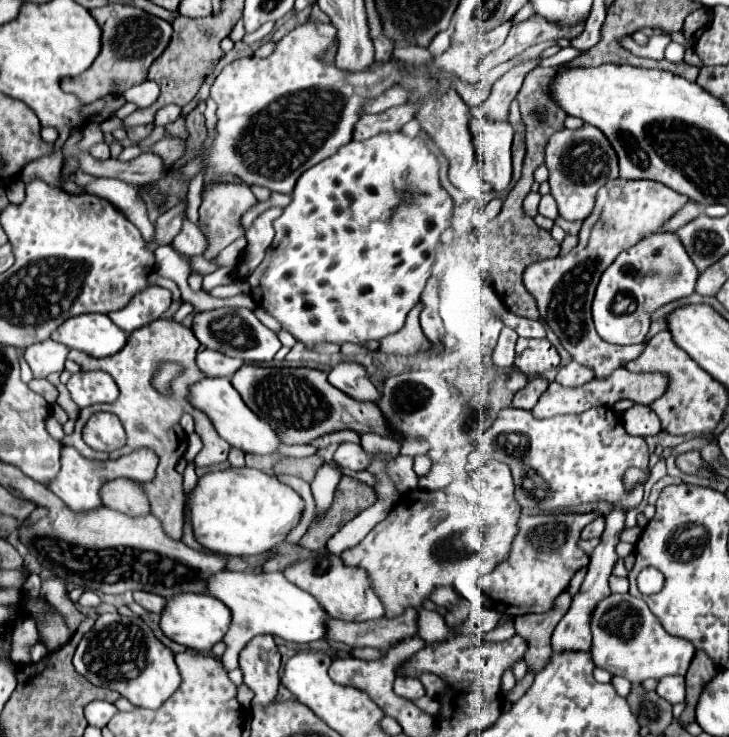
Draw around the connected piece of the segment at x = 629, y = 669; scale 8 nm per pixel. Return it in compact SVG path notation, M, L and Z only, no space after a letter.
M610 594L600 600L590 618L592 630L592 660L596 666L608 670L614 676L622 676L632 684L640 684L646 678L662 678L670 674L686 674L696 648L678 636L670 636L660 628L658 620L644 600L630 594Z

